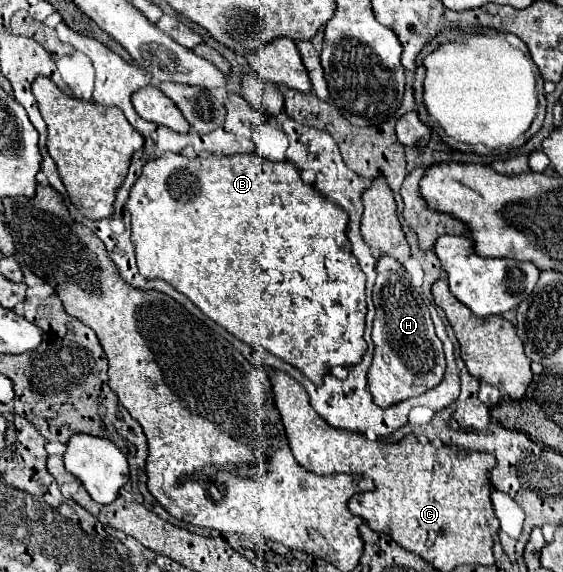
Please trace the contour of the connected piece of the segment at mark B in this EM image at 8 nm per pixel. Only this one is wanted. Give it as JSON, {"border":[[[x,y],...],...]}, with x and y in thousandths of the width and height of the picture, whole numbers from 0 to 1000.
{"border":[[[291,267],[281,278],[266,278],[252,292],[252,306],[231,330],[231,344],[224,351],[224,365],[234,376],[234,421],[242,432],[245,470],[259,488],[288,488],[302,495],[309,505],[327,512],[366,554],[394,568],[419,593],[440,600],[444,607],[462,607],[480,614],[483,621],[526,638],[558,673],[572,670],[572,659],[597,638],[618,642],[636,638],[654,610],[647,596],[647,561],[650,561],[650,481],[643,477],[632,449],[622,439],[622,425],[615,414],[618,372],[600,358],[586,355],[579,344],[565,341],[554,323],[544,323],[533,313],[529,295],[512,281],[472,281],[458,274],[458,267],[437,271],[409,271],[409,274],[348,274],[334,278],[320,267]]]}

